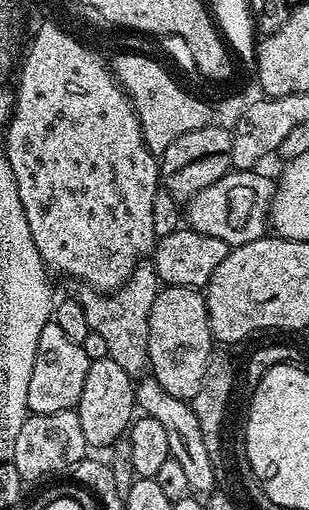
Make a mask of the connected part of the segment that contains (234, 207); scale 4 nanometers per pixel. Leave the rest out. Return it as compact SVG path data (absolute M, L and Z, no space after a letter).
M235 169L230 172L224 172L187 200L185 221L201 235L213 235L213 239L221 239L229 247L234 247L253 243L253 239L261 239L268 232L276 182L255 169Z

